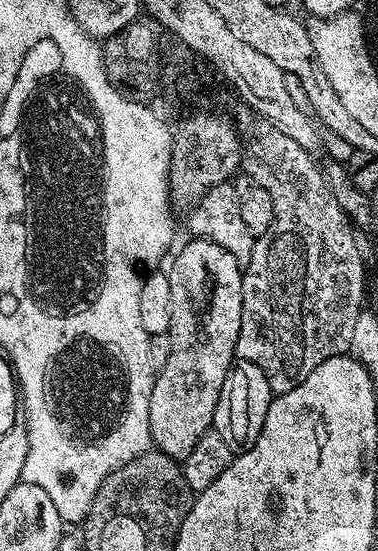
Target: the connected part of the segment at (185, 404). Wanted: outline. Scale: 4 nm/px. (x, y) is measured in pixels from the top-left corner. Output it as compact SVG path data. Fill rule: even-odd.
M193 238L178 252L173 267L168 267L167 273L171 284L171 324L167 335L169 355L165 367L156 371L153 379L149 401L149 431L153 437L152 445L162 454L184 460L191 456L191 448L199 444L199 436L203 436L212 427L223 380L235 361L237 337L241 327L243 270L237 265L235 256L219 248L219 244Z

